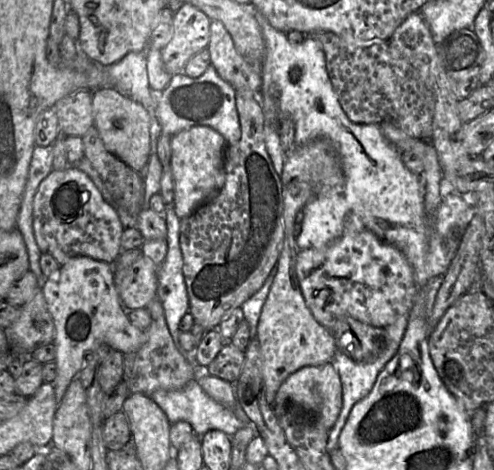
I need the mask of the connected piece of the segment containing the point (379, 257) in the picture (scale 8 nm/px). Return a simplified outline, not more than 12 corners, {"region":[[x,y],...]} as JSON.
{"region":[[355,215],[301,249],[315,320],[387,327],[408,314],[414,271]]}

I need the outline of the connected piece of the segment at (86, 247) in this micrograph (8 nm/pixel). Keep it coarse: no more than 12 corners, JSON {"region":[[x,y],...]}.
{"region":[[52,170],[33,232],[58,263],[112,263],[124,227],[90,177]]}

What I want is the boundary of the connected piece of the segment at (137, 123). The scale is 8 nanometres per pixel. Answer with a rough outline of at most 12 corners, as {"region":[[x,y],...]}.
{"region":[[114,87],[92,93],[107,150],[135,171],[148,163],[150,114]]}

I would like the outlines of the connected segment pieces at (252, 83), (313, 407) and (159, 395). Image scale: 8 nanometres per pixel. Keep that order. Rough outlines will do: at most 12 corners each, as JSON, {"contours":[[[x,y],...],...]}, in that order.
{"contours":[[[218,20],[208,44],[211,63],[235,90],[259,93],[262,72],[236,50]],[[331,362],[290,374],[273,402],[278,419],[291,407],[326,429],[342,408]],[[196,380],[150,398],[171,424],[186,421],[200,438],[232,437],[253,426],[238,403],[221,405]]]}

